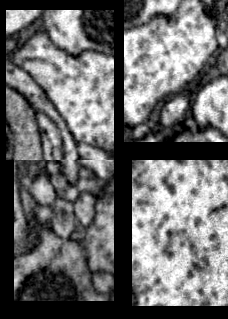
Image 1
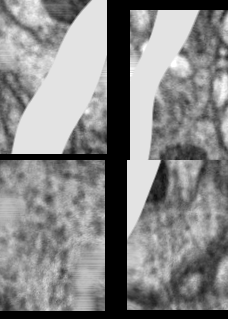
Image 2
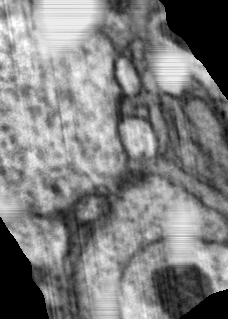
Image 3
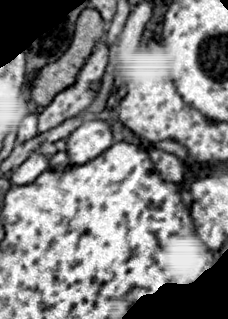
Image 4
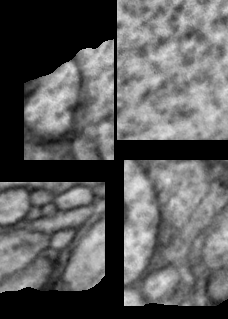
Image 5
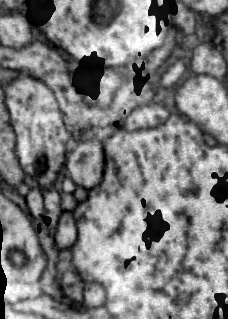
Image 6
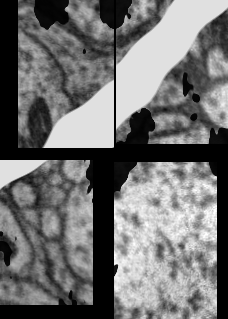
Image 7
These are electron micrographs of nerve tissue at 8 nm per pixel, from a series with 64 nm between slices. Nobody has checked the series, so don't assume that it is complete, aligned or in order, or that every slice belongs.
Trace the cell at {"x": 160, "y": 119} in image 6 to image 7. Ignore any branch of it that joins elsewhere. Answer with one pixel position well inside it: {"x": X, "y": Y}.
{"x": 164, "y": 122}

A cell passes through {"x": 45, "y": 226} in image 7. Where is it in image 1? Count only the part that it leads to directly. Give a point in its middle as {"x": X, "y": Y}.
{"x": 85, "y": 208}

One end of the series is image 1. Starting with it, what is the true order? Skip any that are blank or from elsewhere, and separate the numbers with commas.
1, 2, 3, 4, 5, 6, 7

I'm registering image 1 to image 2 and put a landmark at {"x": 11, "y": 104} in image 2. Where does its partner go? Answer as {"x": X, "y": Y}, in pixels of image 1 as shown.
{"x": 48, "y": 129}

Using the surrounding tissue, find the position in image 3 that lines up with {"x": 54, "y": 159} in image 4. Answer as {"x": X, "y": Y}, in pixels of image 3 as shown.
{"x": 131, "y": 102}

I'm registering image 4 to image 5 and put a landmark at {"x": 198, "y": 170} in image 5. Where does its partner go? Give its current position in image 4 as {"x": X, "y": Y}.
{"x": 144, "y": 125}

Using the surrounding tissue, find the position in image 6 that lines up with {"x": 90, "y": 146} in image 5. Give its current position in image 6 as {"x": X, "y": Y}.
{"x": 157, "y": 126}

